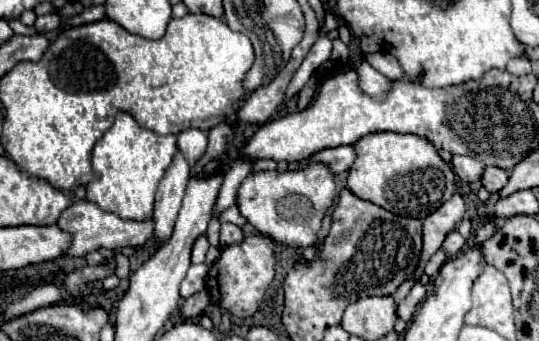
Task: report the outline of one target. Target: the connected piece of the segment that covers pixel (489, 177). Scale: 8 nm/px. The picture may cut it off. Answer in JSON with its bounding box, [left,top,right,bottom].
[482,167,508,193]

